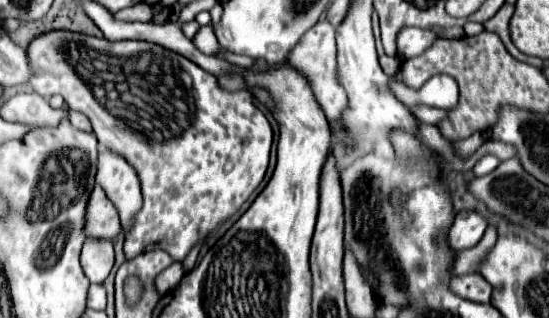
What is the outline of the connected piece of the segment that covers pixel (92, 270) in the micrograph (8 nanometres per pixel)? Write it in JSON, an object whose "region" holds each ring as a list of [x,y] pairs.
{"region":[[[99,239],[85,241],[81,251],[81,265],[91,283],[103,283],[111,273],[113,263],[115,263],[113,243]]]}

